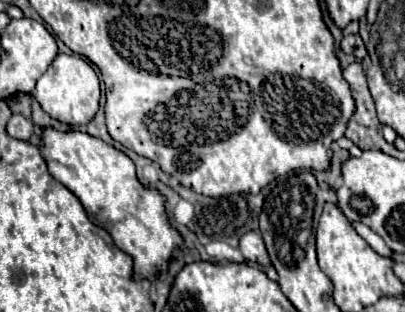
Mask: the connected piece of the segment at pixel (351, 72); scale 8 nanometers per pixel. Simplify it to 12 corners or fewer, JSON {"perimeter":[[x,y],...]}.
{"perimeter":[[362,65],[342,75],[350,83],[356,111],[346,137],[362,151],[386,149],[382,123]]}

